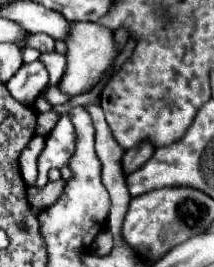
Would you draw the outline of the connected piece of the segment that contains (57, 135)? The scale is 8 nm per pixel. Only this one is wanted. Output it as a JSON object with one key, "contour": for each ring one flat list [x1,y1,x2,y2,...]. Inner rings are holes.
{"contour":[[64,114,60,118,60,122,56,124,56,128,48,134,46,146,38,158,38,178,36,180,36,188,44,188,48,184,48,172,50,168,61,168,61,176,68,180,72,177,72,172,69,169,68,162,70,156,74,154,76,148,76,132,74,126,70,124,70,116]]}

